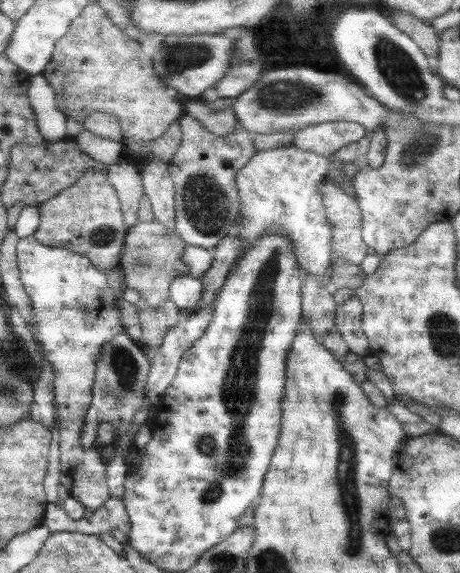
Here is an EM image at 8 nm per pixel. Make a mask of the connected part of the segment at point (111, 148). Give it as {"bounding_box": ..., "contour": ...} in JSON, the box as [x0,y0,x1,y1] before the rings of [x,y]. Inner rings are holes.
{"bounding_box":[73,130,124,165],"contour":[[[84,130],[73,141],[80,151],[92,156],[94,160],[100,163],[113,165],[124,158],[122,142],[94,135],[90,130]]]}

